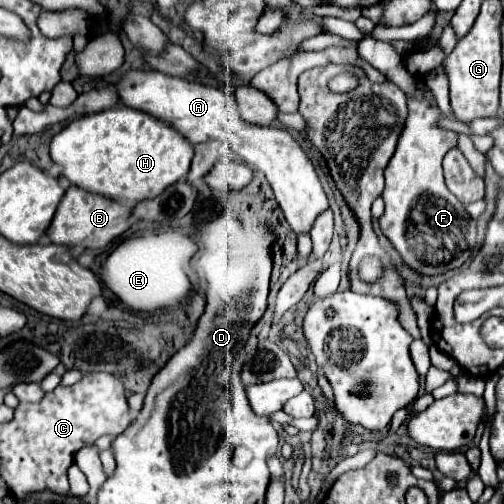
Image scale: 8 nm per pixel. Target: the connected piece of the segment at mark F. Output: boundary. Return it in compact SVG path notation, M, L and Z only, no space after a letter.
M429 92L425 100L409 100L409 122L405 122L397 150L385 168L385 212L379 218L381 232L389 238L403 262L423 276L465 268L469 260L459 258L459 254L463 254L467 242L477 242L475 220L443 182L441 162L445 152L457 146L457 138L455 132L437 128L441 116Z

